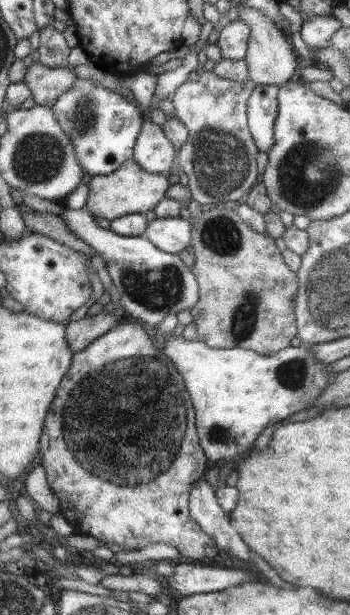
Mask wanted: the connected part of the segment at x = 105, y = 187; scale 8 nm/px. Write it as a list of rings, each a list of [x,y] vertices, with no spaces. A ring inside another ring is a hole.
[[[130,158],[110,174],[91,176],[87,186],[88,197],[85,200],[84,210],[93,217],[111,221],[126,214],[143,214],[147,210],[153,210],[170,185],[167,174],[150,174]]]

